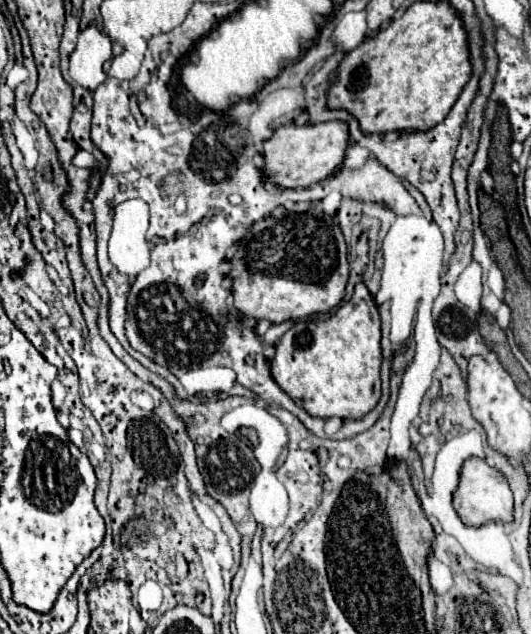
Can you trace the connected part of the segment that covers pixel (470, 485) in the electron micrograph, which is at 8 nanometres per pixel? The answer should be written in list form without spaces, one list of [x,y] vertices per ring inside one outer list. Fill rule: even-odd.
[[[473,457],[473,459],[465,461],[465,465],[461,469],[459,487],[453,493],[453,497],[455,497],[455,501],[453,501],[455,511],[467,527],[479,527],[489,521],[497,521],[497,523],[513,521],[513,493],[509,489],[509,483],[499,469],[489,467],[483,459]]]

